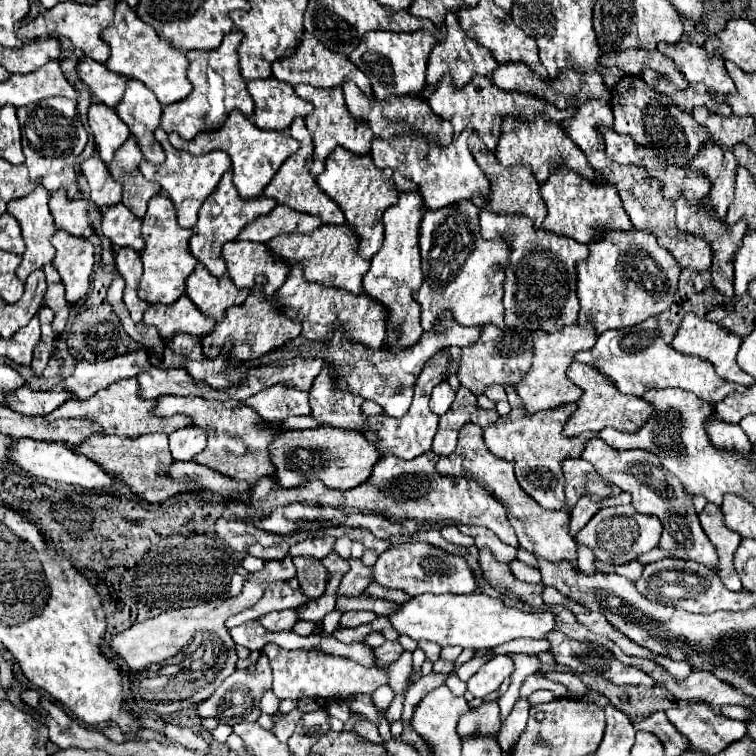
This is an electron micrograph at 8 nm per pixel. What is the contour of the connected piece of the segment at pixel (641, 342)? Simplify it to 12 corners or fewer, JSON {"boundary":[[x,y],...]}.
{"boundary":[[656,318],[578,352],[624,394],[682,388],[716,404],[746,390],[664,344]]}

